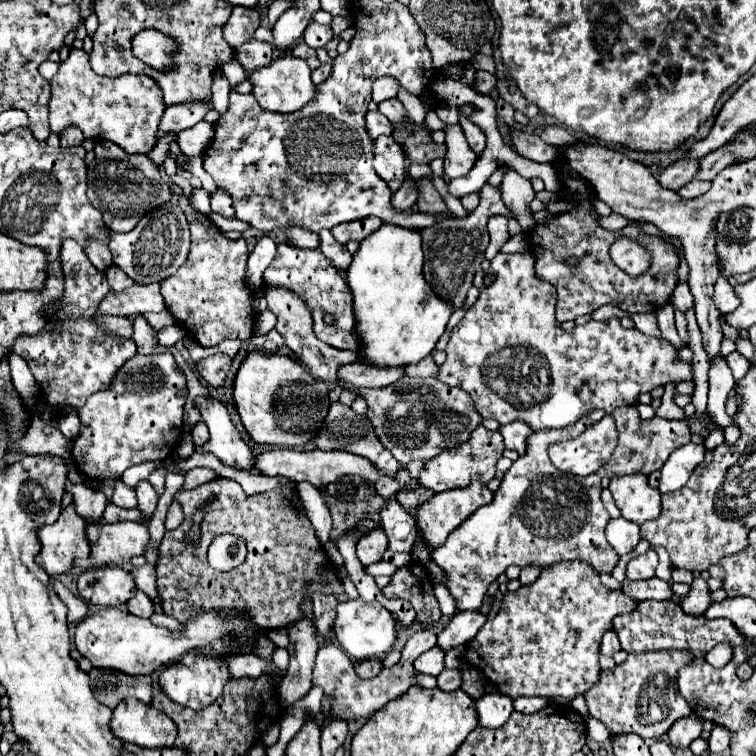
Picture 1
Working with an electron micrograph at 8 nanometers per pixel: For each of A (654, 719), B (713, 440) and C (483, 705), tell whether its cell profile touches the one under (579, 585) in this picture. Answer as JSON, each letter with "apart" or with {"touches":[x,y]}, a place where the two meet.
{"A":{"touches":[595,682]},"B":"apart","C":{"touches":[505,694]}}

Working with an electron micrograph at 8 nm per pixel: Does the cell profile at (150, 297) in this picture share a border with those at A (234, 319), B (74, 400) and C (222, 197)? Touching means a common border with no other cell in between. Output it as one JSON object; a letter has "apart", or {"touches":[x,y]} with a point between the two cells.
{"A":{"touches":[161,294]},"B":{"touches":[99,304]},"C":"apart"}

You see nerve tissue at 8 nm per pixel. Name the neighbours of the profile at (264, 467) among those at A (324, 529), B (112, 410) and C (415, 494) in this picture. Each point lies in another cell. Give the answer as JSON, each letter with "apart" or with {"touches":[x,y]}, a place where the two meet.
{"A":{"touches":[308,484]},"B":"apart","C":{"touches":[405,488]}}

